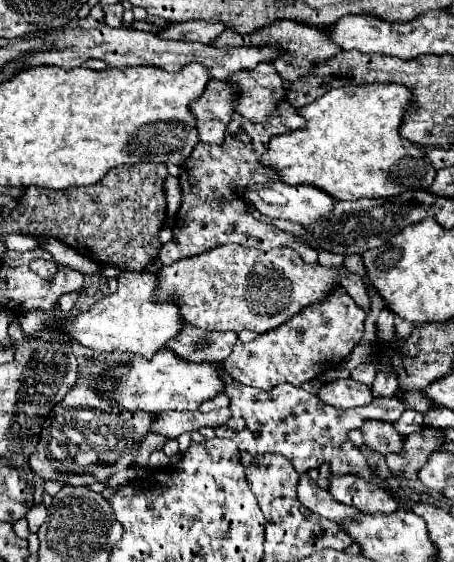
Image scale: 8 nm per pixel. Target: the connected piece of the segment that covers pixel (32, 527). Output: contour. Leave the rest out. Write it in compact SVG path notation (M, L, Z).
M33 505L31 511L29 511L29 515L25 515L25 519L27 519L27 523L29 523L29 531L31 531L31 533L37 533L39 527L43 525L45 517L47 517L45 505Z

